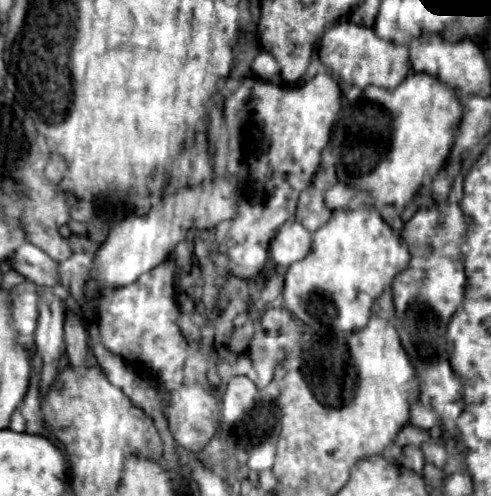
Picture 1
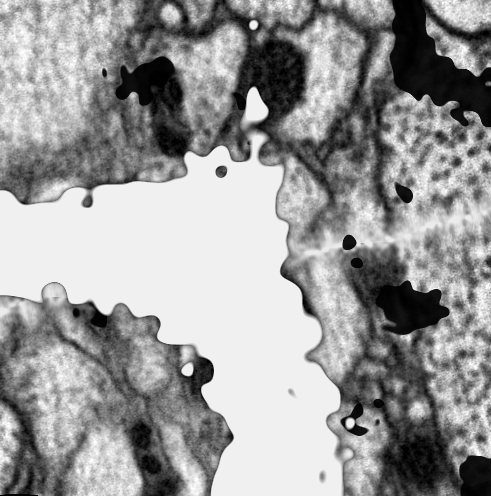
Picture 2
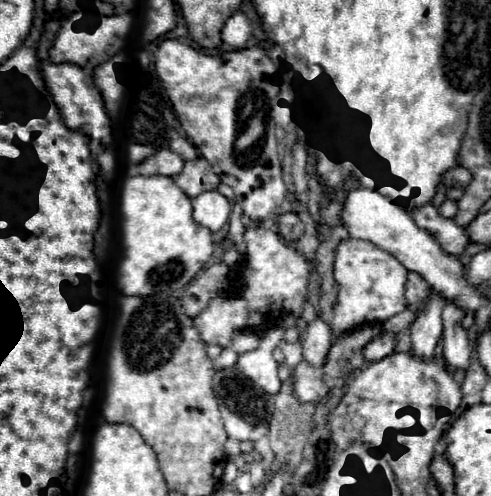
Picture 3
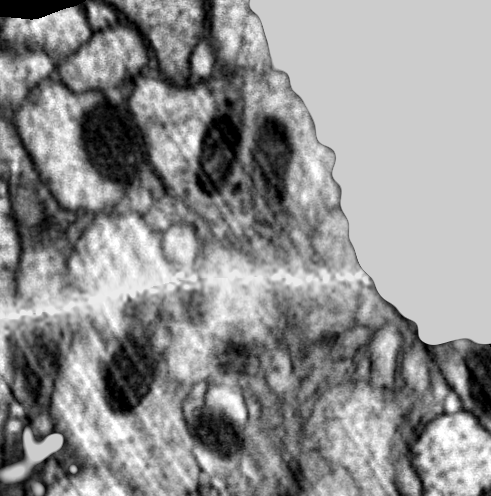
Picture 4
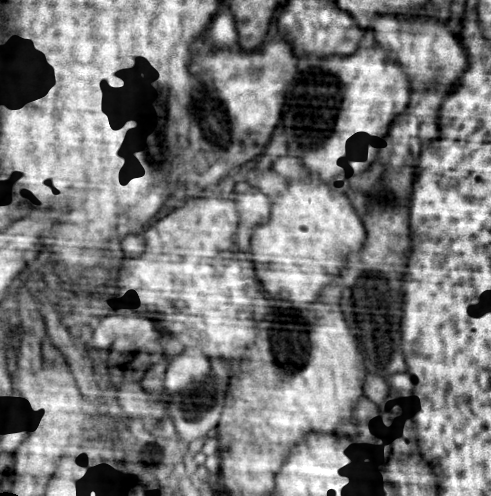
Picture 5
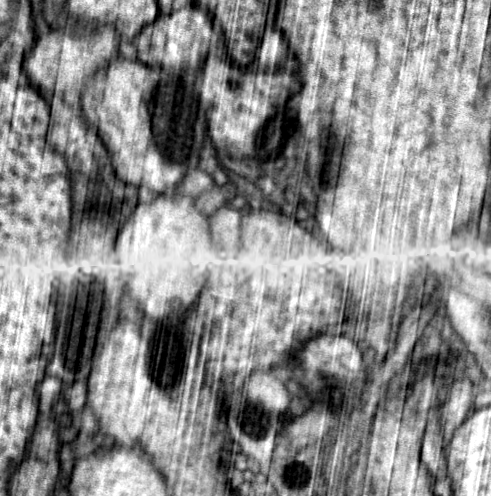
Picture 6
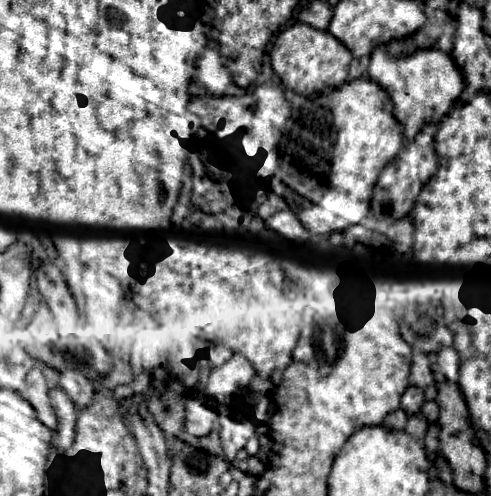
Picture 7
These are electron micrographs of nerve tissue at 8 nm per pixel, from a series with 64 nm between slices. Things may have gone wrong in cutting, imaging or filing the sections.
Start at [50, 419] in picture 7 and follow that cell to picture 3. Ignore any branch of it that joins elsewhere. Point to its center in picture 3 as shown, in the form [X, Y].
[456, 351]

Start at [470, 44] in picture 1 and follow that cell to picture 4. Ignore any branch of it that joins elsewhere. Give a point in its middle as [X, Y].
[2, 82]

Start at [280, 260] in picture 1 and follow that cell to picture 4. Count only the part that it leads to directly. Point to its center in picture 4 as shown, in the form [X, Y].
[180, 243]

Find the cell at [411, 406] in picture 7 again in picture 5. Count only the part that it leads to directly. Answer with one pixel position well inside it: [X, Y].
[367, 411]

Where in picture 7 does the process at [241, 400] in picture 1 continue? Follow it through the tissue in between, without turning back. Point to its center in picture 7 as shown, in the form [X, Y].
[222, 382]

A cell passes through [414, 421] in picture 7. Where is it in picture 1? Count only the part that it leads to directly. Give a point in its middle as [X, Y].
[412, 456]

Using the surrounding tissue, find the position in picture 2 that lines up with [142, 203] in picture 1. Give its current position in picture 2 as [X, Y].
[59, 160]

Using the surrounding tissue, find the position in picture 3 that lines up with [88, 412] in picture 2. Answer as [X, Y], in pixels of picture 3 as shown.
[374, 424]

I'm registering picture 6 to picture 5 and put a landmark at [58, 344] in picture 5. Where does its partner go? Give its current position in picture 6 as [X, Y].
[396, 370]

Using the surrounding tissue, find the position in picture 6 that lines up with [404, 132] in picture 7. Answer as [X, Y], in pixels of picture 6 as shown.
[82, 112]

